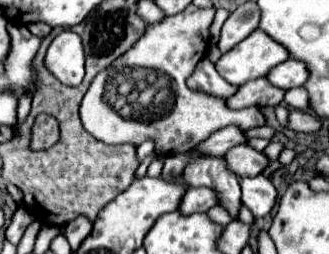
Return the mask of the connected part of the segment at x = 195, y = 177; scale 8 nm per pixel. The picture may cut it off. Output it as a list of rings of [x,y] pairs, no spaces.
[[[194,153],[184,169],[184,179],[190,187],[214,189],[220,195],[220,205],[236,219],[240,207],[240,183],[238,175],[228,169],[224,157]]]

